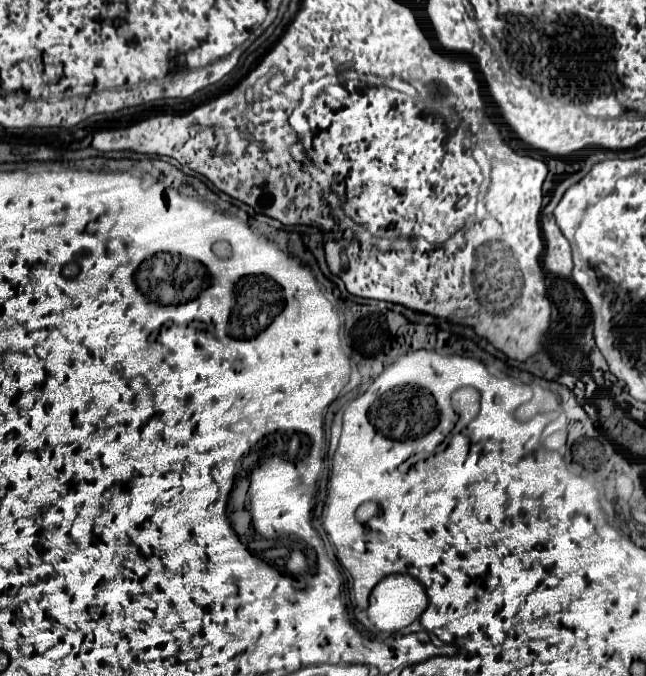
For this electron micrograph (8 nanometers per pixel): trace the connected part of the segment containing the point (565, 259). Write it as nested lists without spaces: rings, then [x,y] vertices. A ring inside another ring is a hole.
[[[555,191],[547,207],[541,211],[541,229],[543,229],[543,241],[545,241],[545,255],[543,255],[543,267],[549,273],[555,273],[559,277],[569,277],[573,269],[571,261],[571,247],[569,241],[563,237],[559,227],[553,219],[553,209],[561,199],[561,191]]]

